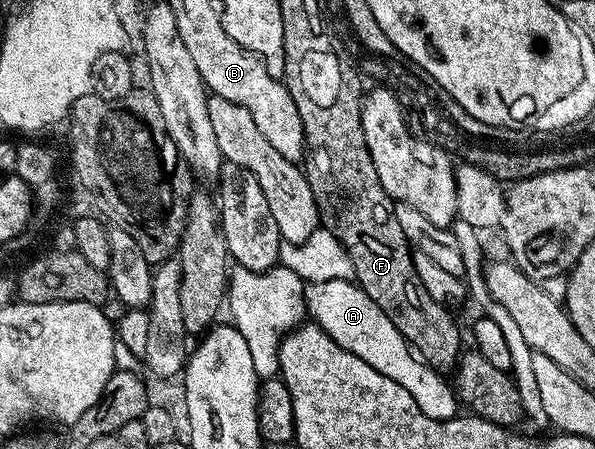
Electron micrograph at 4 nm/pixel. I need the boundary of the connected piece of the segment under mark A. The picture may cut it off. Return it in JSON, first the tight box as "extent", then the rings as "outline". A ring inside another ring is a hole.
{"extent":[304,279,458,421],"outline":[[[330,279],[329,281],[313,281],[304,290],[304,303],[309,318],[334,339],[346,351],[358,355],[374,371],[386,375],[386,379],[394,379],[418,403],[422,415],[435,421],[448,420],[458,409],[458,399],[453,388],[440,378],[437,370],[429,367],[410,348],[404,336],[394,327],[392,320],[385,315],[382,307],[366,295],[366,291],[356,284],[355,280],[343,281]]]}

